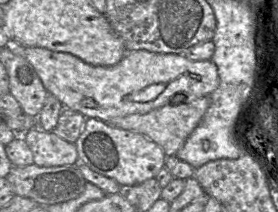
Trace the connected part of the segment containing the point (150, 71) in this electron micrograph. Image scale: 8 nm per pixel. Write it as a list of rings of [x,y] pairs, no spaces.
[[[16,46],[16,51],[17,53],[23,55],[27,59],[27,61],[33,66],[47,92],[58,98],[60,102],[63,104],[64,108],[77,111],[82,115],[84,115],[86,118],[96,118],[104,122],[109,122],[111,119],[115,117],[124,117],[131,114],[148,113],[154,109],[169,104],[171,98],[177,93],[189,94],[191,96],[209,96],[210,93],[212,93],[219,85],[218,69],[216,64],[212,60],[191,61],[185,58],[182,54],[155,53],[147,50],[126,51],[124,57],[119,63],[113,66],[105,67],[105,66],[92,66],[70,53],[52,51],[50,49],[42,47]]]

